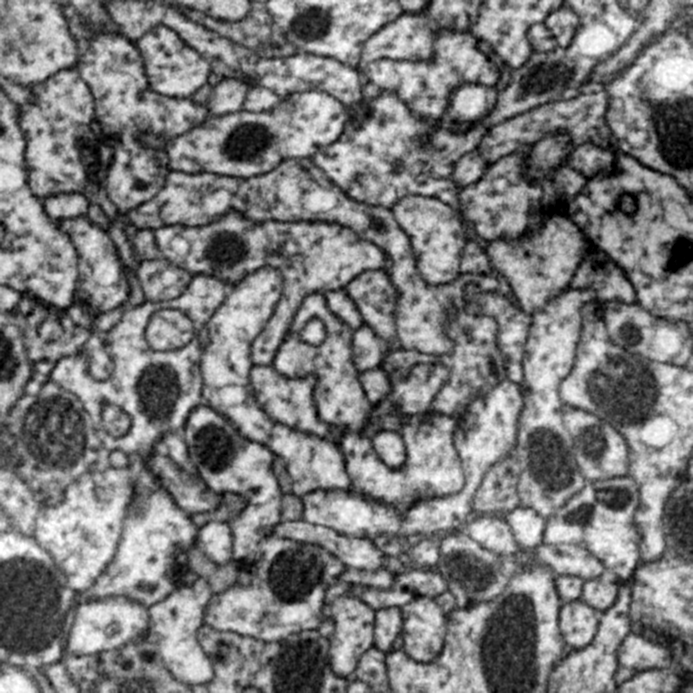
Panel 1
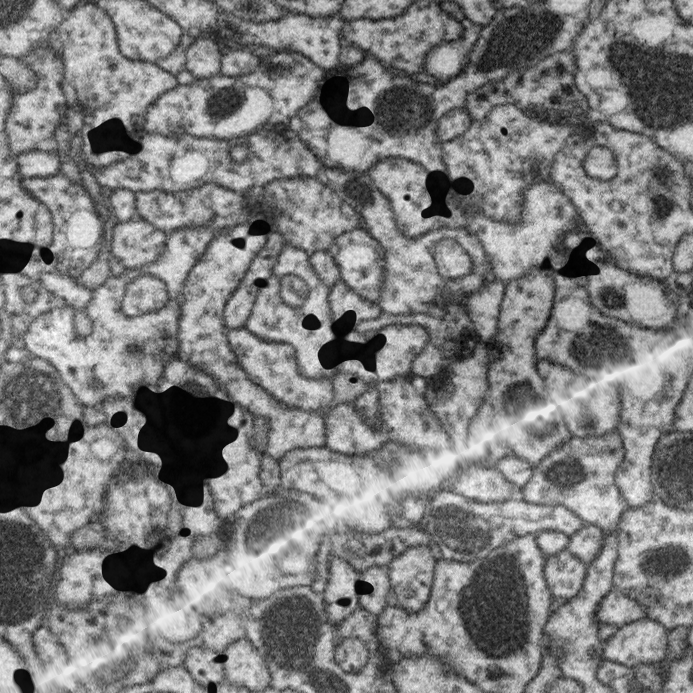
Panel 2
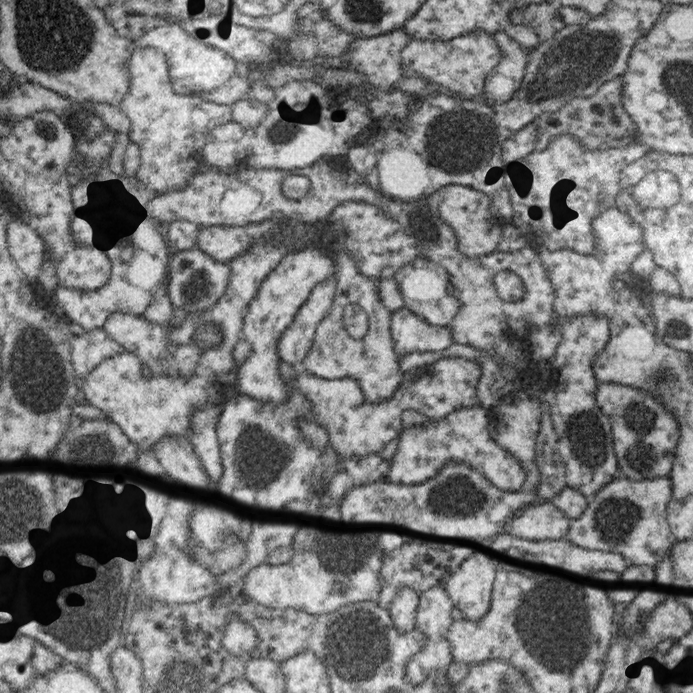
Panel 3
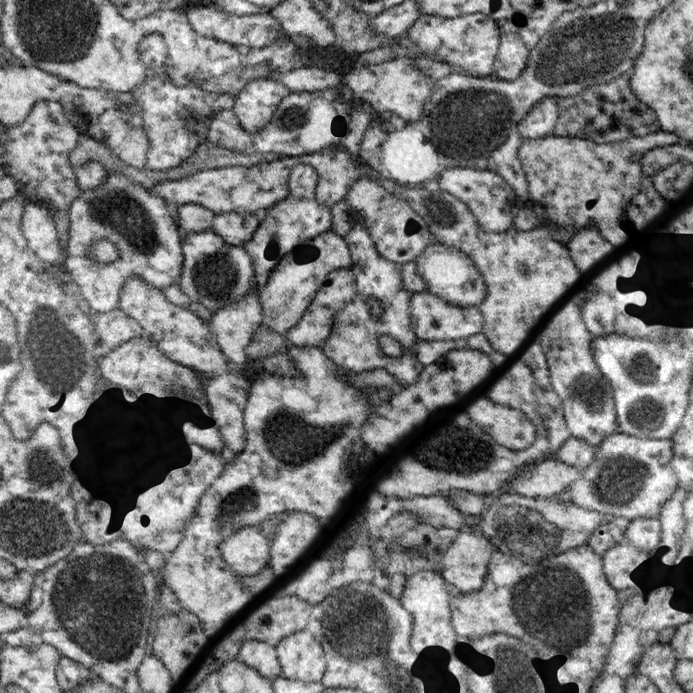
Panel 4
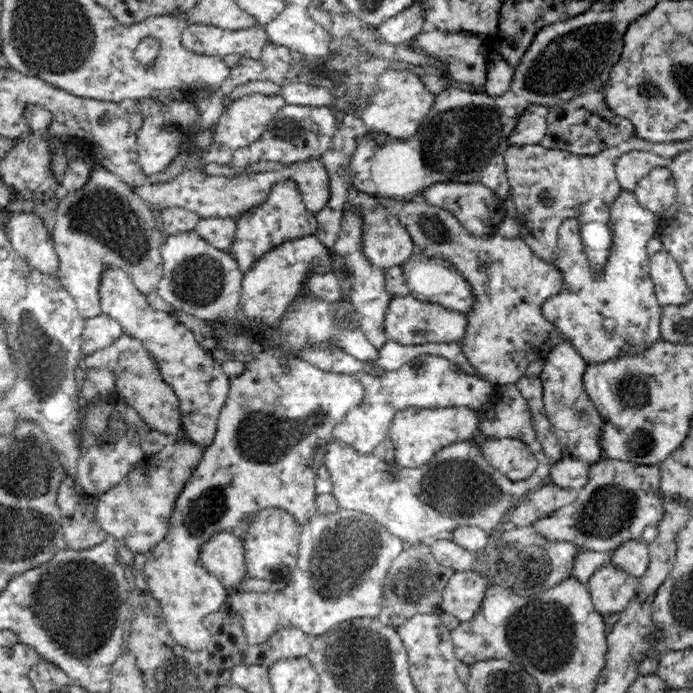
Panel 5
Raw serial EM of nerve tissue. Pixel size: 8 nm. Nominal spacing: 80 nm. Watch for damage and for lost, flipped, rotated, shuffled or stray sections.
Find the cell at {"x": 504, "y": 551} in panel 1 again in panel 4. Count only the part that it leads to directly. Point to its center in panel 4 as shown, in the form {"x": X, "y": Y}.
{"x": 550, "y": 478}

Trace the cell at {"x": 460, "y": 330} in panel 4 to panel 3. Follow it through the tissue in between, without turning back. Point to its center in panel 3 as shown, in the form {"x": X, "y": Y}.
{"x": 410, "y": 333}

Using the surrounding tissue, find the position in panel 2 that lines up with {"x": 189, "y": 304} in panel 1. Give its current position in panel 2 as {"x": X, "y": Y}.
{"x": 167, "y": 267}

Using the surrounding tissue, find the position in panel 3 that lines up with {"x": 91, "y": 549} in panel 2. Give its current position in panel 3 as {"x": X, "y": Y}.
{"x": 165, "y": 561}

